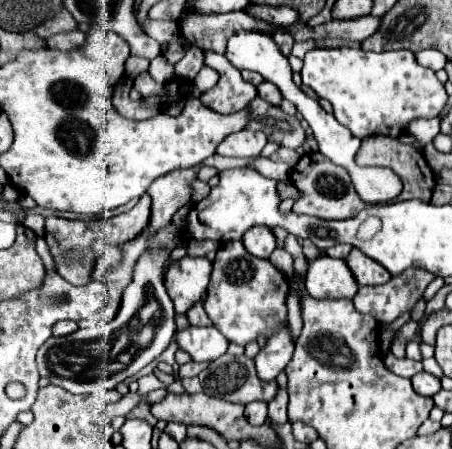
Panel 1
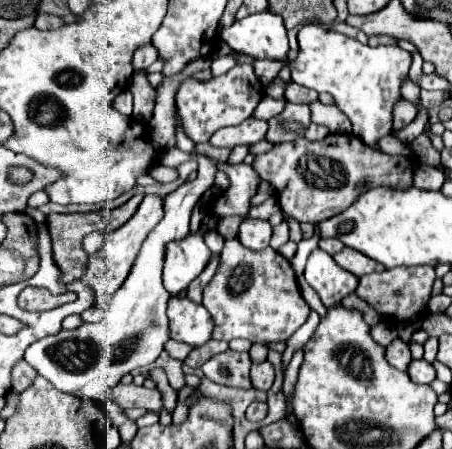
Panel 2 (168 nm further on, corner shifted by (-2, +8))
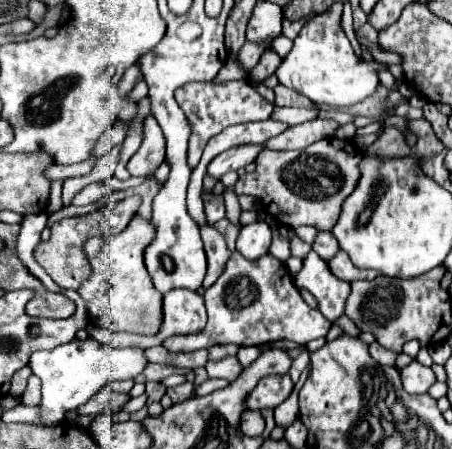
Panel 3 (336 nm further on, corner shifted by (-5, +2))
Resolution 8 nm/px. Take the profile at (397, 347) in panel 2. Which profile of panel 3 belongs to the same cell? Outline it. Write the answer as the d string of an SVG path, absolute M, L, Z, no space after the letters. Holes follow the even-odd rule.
M374 342L374 344L370 344L370 354L372 354L372 358L378 362L378 364L384 364L384 366L392 366L392 368L396 368L396 352L392 352L392 350L386 350L386 348L382 348L378 342Z

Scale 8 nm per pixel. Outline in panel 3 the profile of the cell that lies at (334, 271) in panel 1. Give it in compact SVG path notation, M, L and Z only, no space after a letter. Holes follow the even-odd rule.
M312 250L304 258L302 270L294 276L294 284L298 288L310 290L316 296L320 312L326 320L336 322L340 316L344 316L346 298L350 296L350 284L336 278L330 272L328 264Z

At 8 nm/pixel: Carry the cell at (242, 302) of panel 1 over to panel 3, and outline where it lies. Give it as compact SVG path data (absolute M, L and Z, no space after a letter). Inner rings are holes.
M232 252L224 274L204 292L204 300L208 312L206 328L200 334L168 338L164 342L168 350L192 352L216 344L260 346L278 340L308 344L314 338L326 336L332 326L322 318L322 314L318 314L318 310L310 308L302 300L288 268L272 254L264 254L258 260L246 260L240 252Z

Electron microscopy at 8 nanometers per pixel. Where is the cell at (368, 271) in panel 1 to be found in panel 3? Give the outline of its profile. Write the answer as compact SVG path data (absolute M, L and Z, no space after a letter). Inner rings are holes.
M340 250L340 252L328 262L328 266L330 266L330 270L332 270L334 276L338 276L340 280L346 280L346 282L366 280L366 278L368 278L368 270L356 268L356 266L350 262L350 258L348 258L348 254L346 254L344 250Z

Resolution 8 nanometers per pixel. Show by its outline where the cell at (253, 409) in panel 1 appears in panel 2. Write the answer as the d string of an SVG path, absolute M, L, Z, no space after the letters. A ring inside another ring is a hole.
M253 402L253 404L249 404L245 416L251 422L261 422L267 416L267 404L265 402Z

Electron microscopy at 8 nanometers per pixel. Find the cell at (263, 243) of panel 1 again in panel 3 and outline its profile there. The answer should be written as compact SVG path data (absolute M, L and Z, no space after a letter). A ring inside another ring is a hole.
M256 222L242 226L238 240L236 240L236 250L248 258L248 260L258 260L268 252L272 244L272 230L266 222Z

